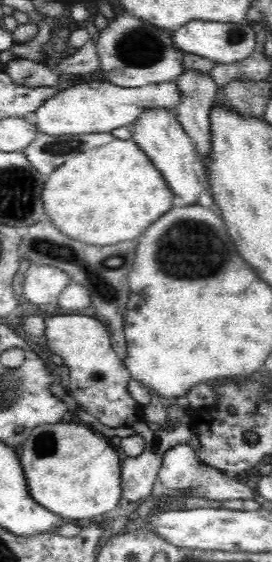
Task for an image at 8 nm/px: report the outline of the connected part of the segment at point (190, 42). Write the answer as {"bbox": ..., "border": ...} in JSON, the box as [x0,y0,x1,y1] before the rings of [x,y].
{"bbox":[172,20,256,62],"border":[[[191,20],[173,32],[172,45],[185,53],[204,57],[208,62],[244,62],[256,48],[256,33],[246,20],[229,23],[228,21]]]}

